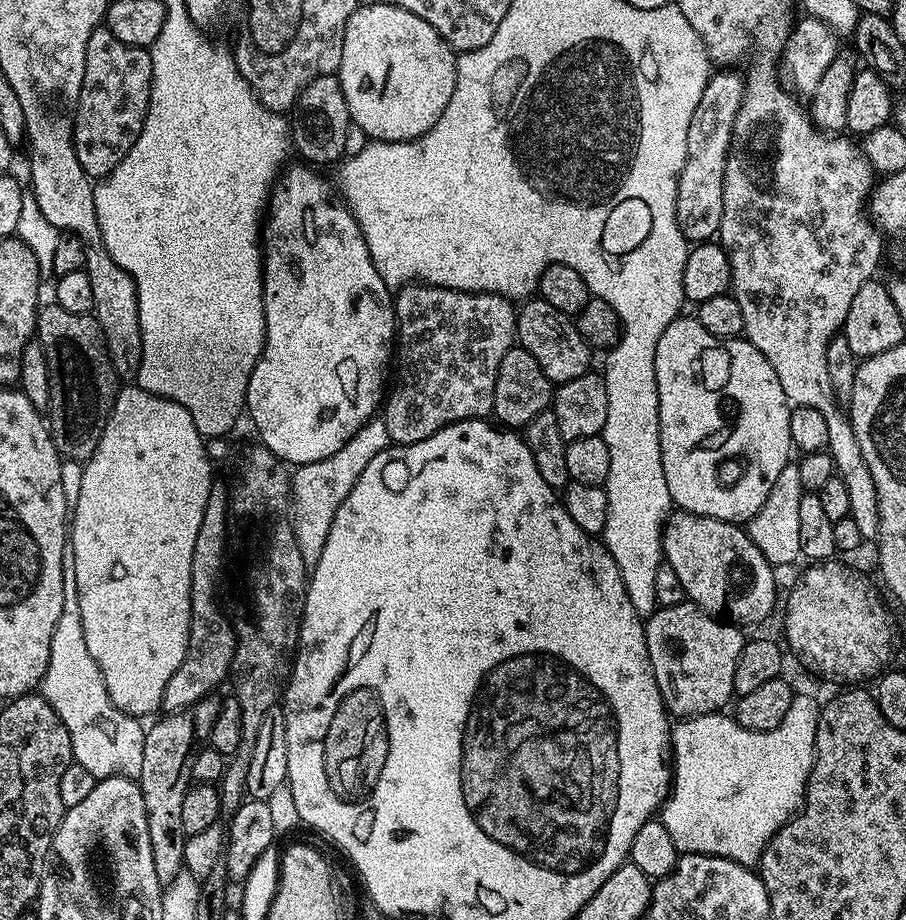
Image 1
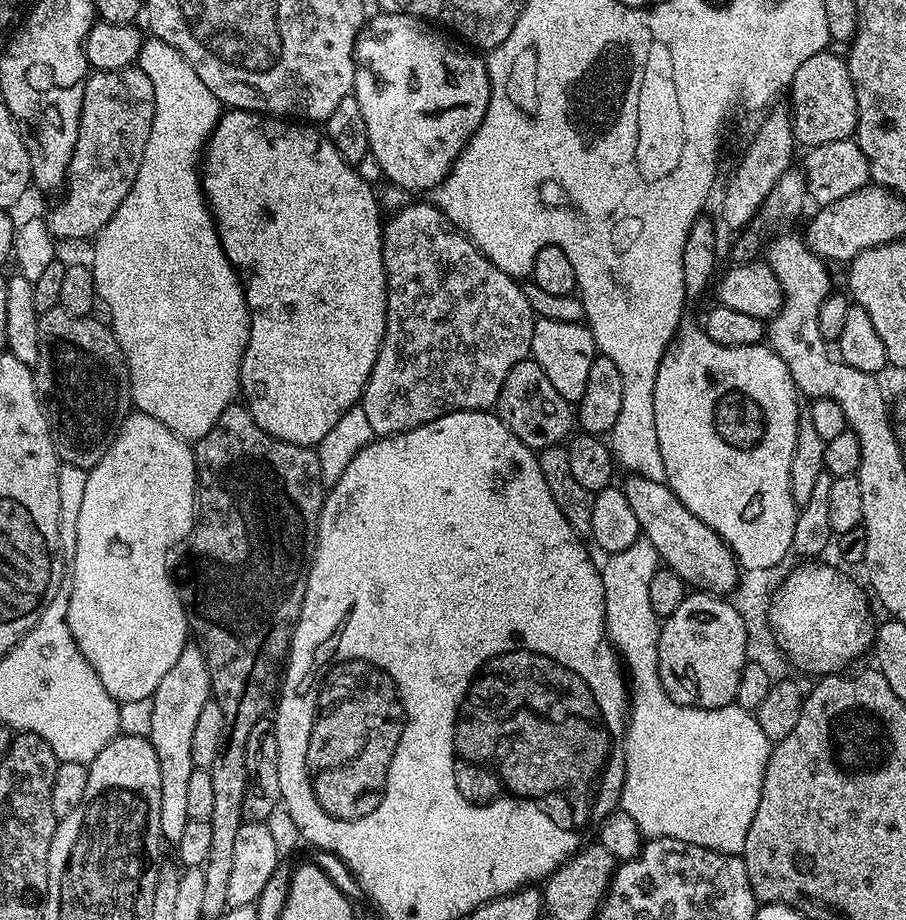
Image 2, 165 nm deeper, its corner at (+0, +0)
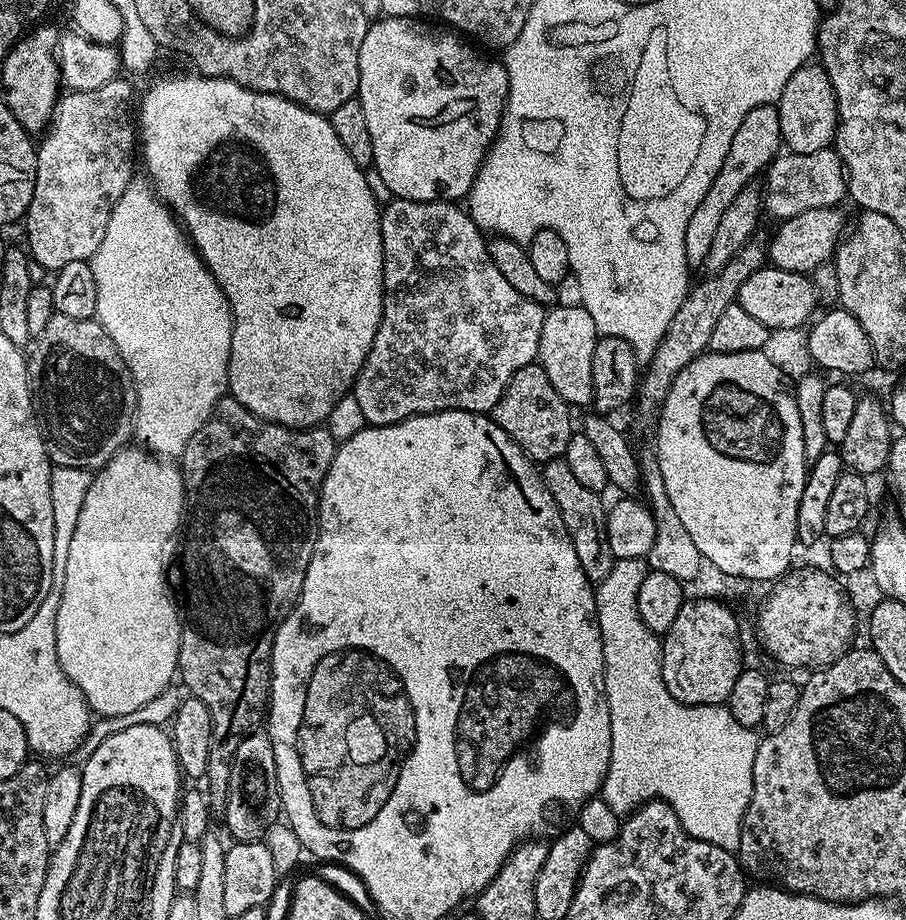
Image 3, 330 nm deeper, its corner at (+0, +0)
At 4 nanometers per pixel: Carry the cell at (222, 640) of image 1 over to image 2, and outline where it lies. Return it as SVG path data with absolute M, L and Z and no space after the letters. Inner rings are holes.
M189 642L184 645L182 654L178 654L178 662L170 666L166 678L158 682L156 691L150 697L152 713L148 716L148 732L150 743L156 749L156 757L160 763L162 778L162 806L160 807L160 836L168 839L172 845L179 845L182 830L186 830L186 822L190 819L186 810L186 793L192 763L192 739L194 726L198 723L198 714L202 714L202 706L212 696L212 675L208 669L208 657L199 643Z

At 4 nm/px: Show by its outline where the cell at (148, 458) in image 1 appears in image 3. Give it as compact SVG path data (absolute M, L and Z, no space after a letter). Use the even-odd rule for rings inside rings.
M125 447L113 456L112 461L104 465L93 475L92 485L86 492L82 504L82 514L78 514L78 526L74 526L74 538L70 538L70 554L66 554L66 570L64 571L64 585L60 587L60 601L58 602L58 618L56 619L56 653L62 670L73 683L80 688L86 698L89 709L97 717L100 716L128 716L139 708L144 708L178 672L178 650L180 649L180 613L176 607L171 587L166 575L166 560L168 543L172 535L177 535L185 515L184 479L180 476L179 467L175 463L165 462L147 454L139 447Z

